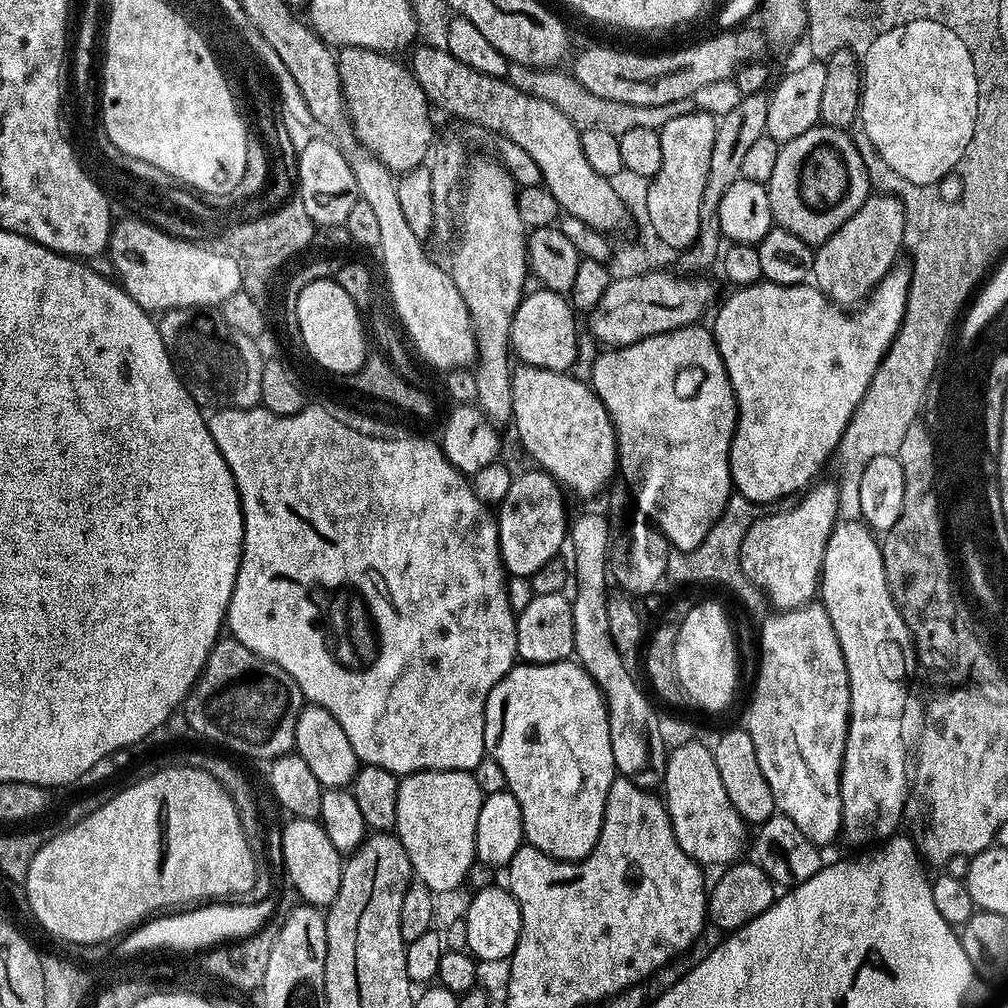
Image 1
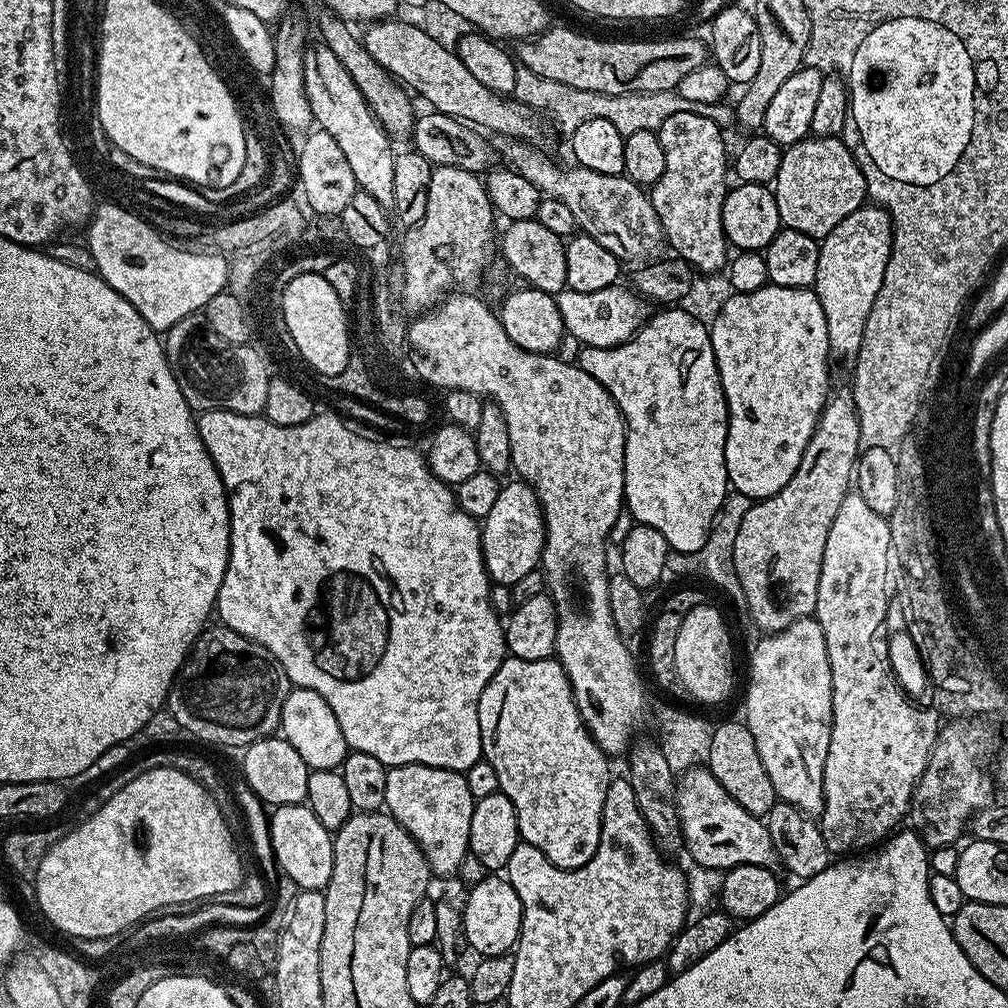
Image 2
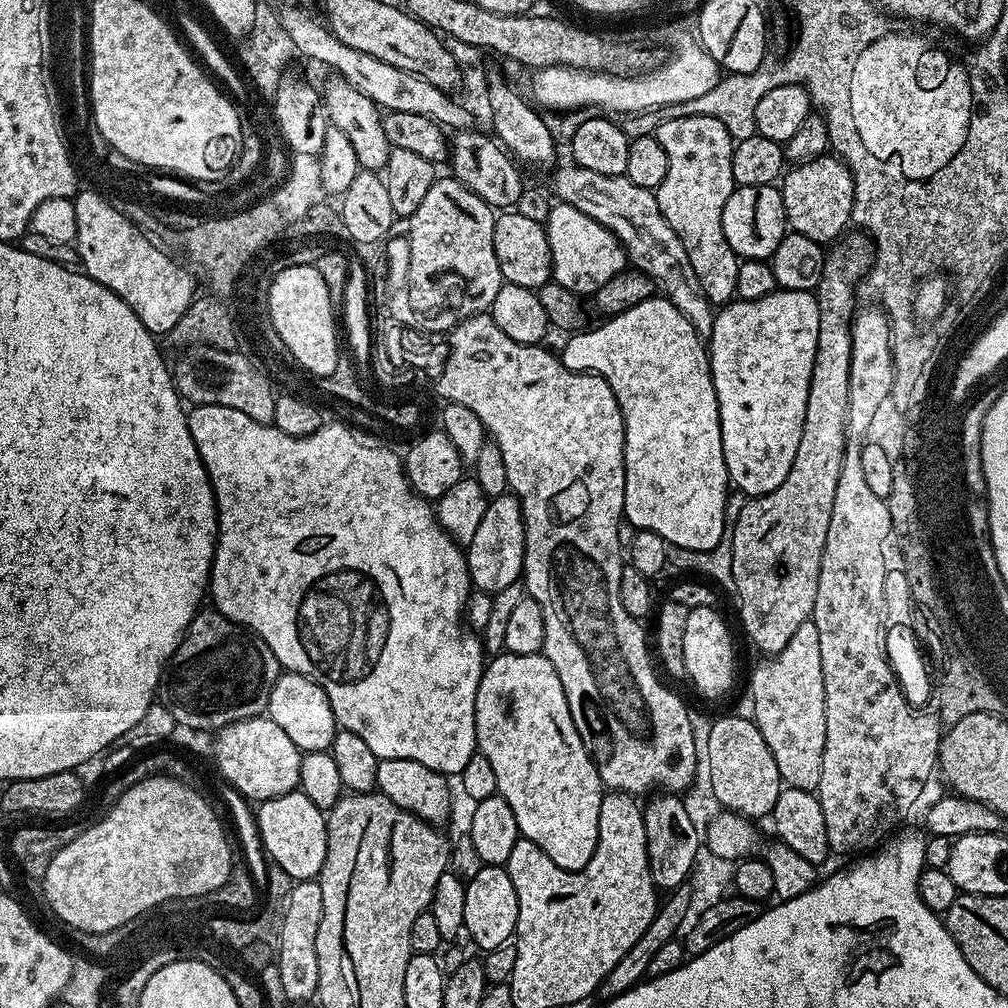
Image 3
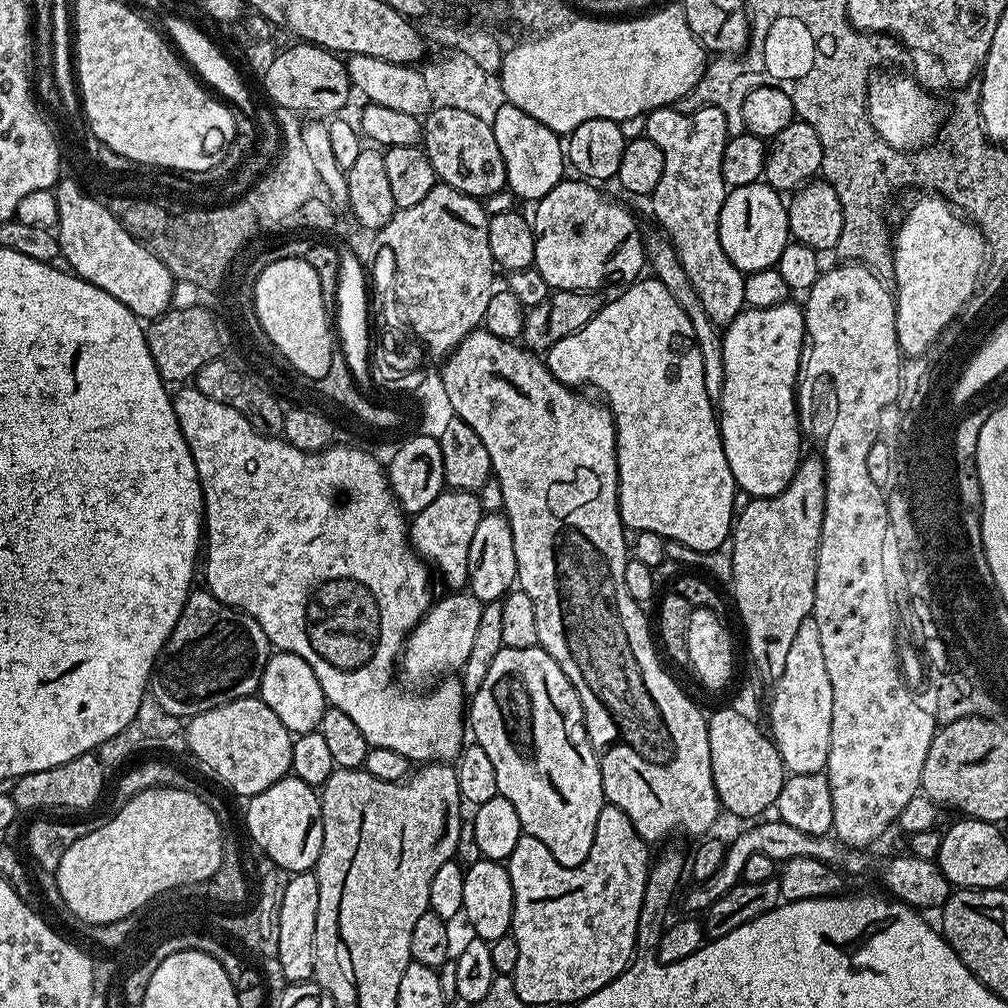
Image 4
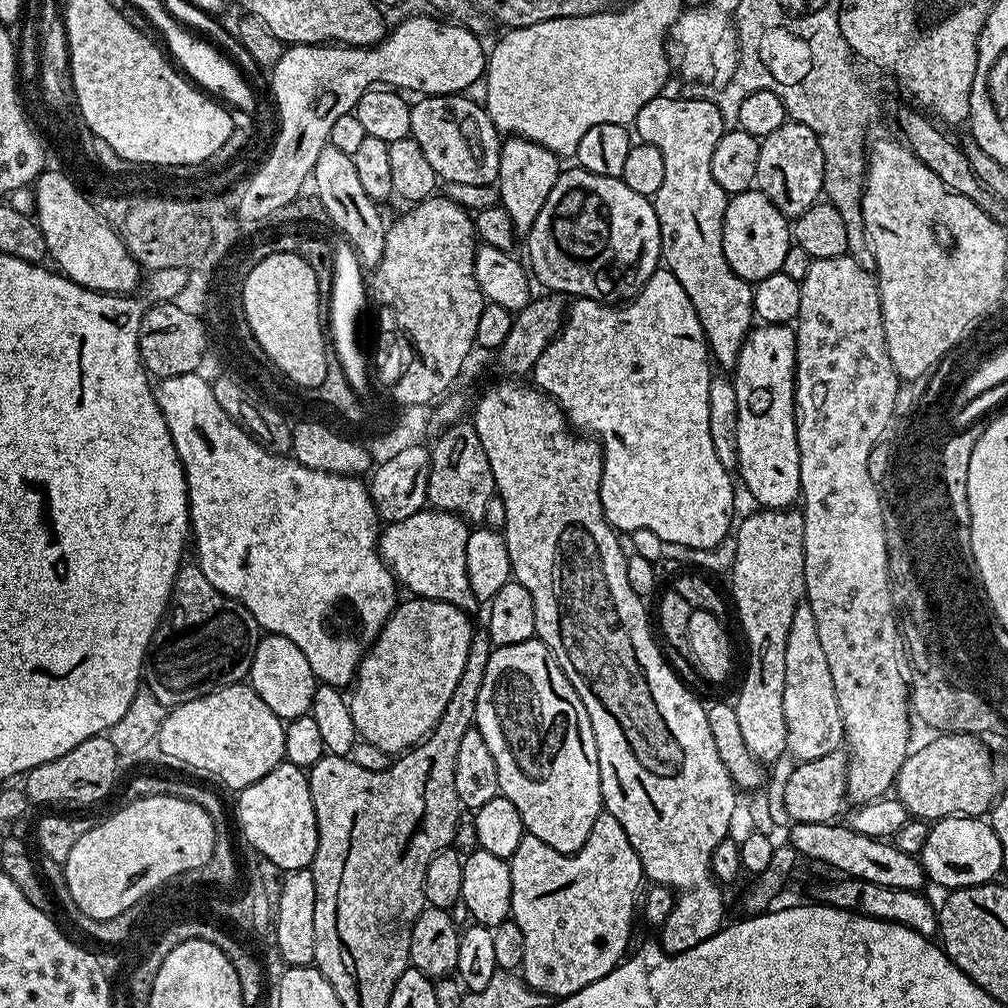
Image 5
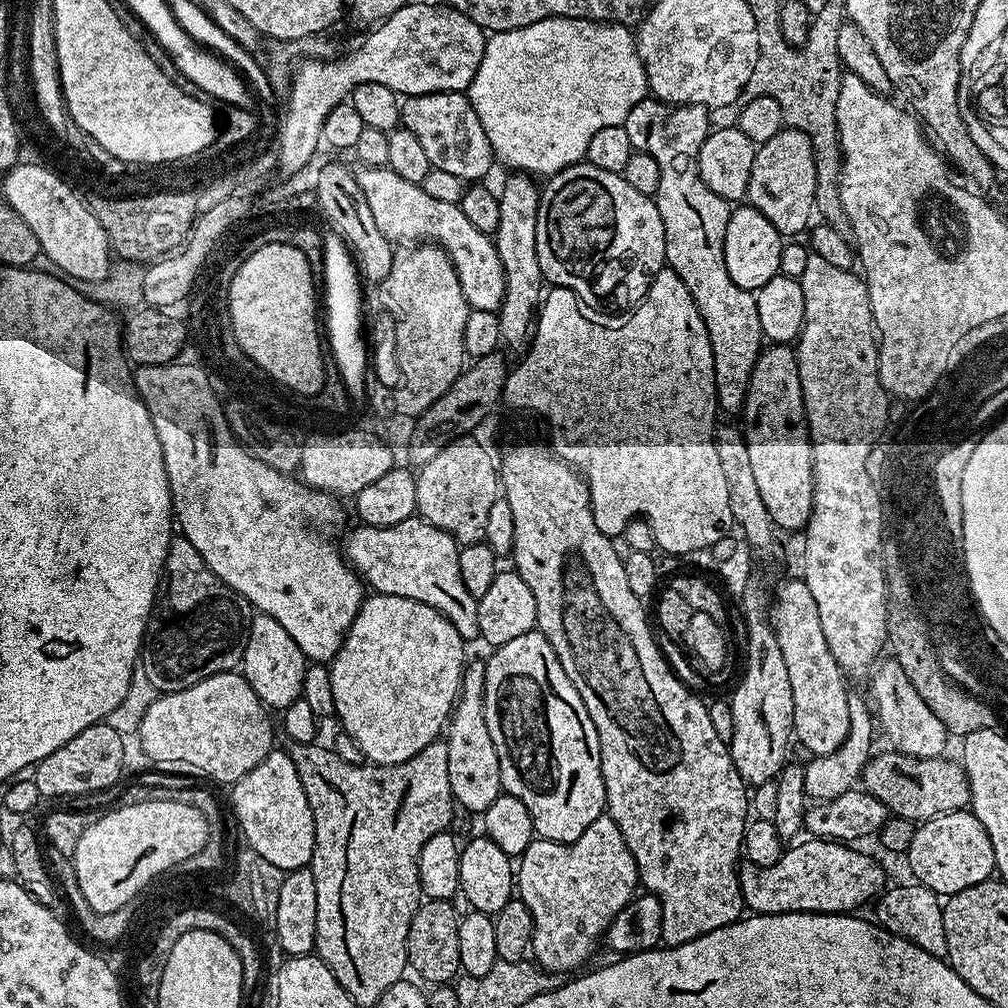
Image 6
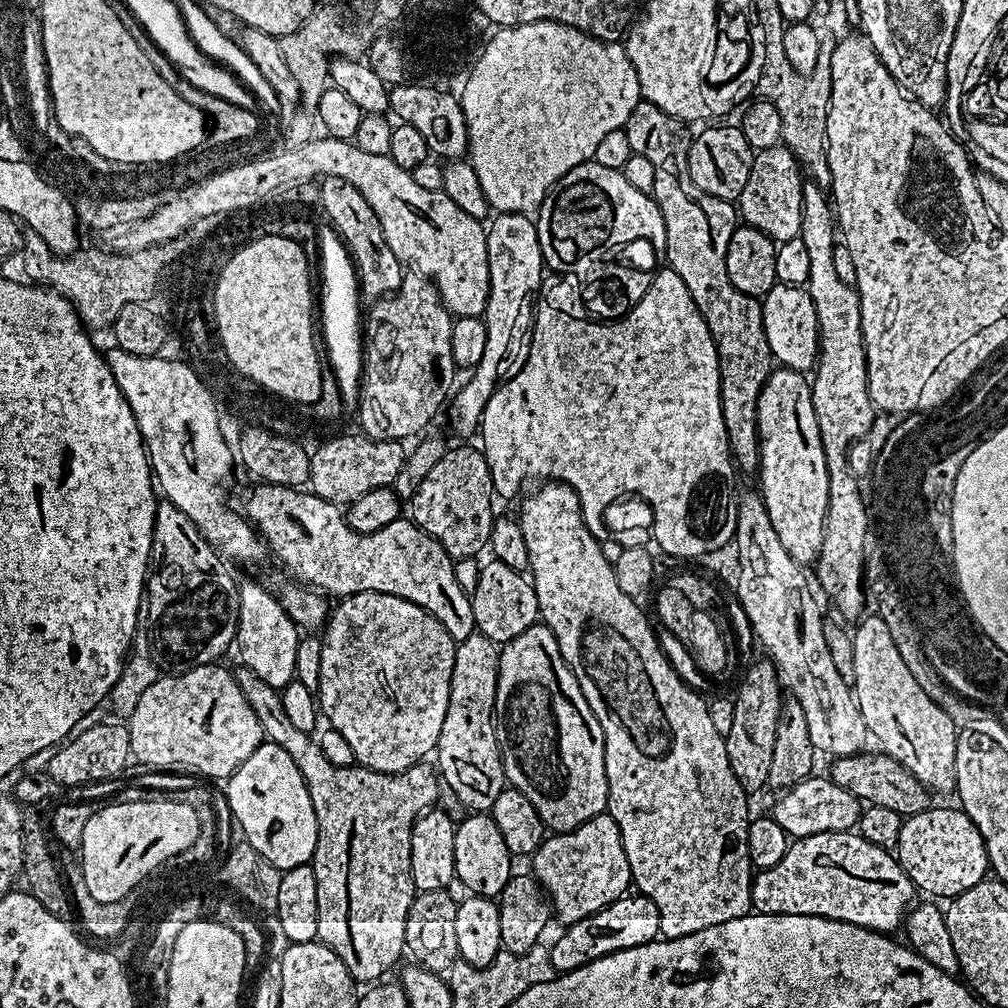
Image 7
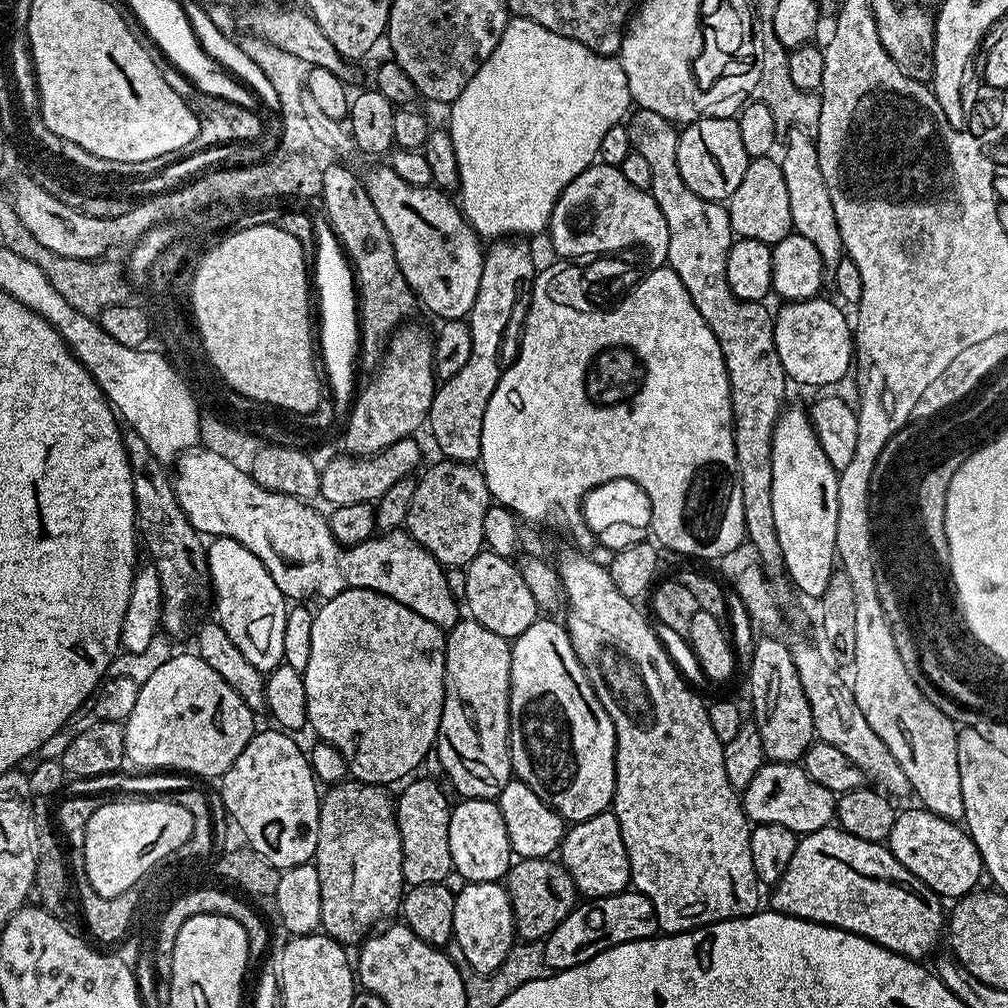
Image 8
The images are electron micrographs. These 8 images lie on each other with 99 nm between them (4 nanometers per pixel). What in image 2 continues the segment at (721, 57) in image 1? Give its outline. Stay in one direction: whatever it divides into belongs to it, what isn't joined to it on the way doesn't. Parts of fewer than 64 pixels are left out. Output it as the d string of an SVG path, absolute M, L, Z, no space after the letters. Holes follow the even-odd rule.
M555 26L545 28L539 36L521 39L515 48L514 56L519 67L534 70L534 74L542 78L550 78L550 82L562 82L574 90L590 90L606 95L671 92L679 89L682 78L686 78L686 74L694 74L694 70L700 69L710 60L710 52L705 41L703 44L692 36L672 36L669 40L599 40L596 36L575 32L572 28L555 28Z

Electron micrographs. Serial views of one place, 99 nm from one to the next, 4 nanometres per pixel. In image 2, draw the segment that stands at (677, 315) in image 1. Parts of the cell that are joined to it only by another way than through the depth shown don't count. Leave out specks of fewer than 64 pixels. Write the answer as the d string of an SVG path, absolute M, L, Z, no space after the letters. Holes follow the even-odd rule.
M613 286L593 292L579 292L567 287L555 293L558 314L562 314L565 333L578 338L580 345L585 348L613 348L631 340L648 320L650 304L631 287L620 287Z

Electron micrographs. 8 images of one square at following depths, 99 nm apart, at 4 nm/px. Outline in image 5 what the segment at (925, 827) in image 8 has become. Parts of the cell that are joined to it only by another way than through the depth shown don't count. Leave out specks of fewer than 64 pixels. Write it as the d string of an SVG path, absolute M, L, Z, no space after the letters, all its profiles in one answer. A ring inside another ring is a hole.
M945 816L929 827L926 846L918 857L924 865L924 875L929 881L941 884L945 890L974 887L975 884L986 884L997 879L1000 867L1005 867L1002 858L1002 842L998 842L998 834L992 829L987 819L974 816Z

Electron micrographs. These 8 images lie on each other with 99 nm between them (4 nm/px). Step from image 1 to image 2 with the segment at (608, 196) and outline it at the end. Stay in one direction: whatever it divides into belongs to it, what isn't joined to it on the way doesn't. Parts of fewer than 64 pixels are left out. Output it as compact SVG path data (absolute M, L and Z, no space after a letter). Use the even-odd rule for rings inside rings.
M385 18L365 28L368 29L362 32L362 39L370 58L396 77L405 89L420 92L421 98L435 111L477 126L488 134L497 132L523 141L539 141L541 117L535 108L518 102L511 95L482 86L482 82L462 66L453 49L438 46L438 42L418 30L418 26L410 26L410 22L399 18Z

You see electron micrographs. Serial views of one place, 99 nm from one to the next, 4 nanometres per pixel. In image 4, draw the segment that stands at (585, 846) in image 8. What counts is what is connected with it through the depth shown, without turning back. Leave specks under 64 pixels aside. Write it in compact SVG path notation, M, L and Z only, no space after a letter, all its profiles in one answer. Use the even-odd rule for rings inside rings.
M605 803L604 809L598 814L598 822L594 830L594 846L590 846L590 854L586 858L586 862L582 862L576 868L562 866L554 858L554 854L550 854L550 850L546 850L546 846L542 846L542 842L538 842L538 838L527 834L520 835L518 846L514 846L514 850L508 856L506 867L514 890L514 910L512 911L510 934L518 942L518 966L514 966L510 975L514 982L514 990L518 994L518 998L522 998L522 1002L526 1002L530 1006L536 1006L536 1004L568 1004L568 1006L572 1006L577 1000L585 1000L587 996L602 990L602 986L606 986L614 978L623 974L633 959L633 952L636 949L635 934L638 930L638 916L642 909L643 890L646 889L650 869L648 852L650 852L649 845L644 843L638 830L634 830L634 824L630 822L630 818L626 818L626 814L622 814L622 810L618 810L618 806L609 803Z

